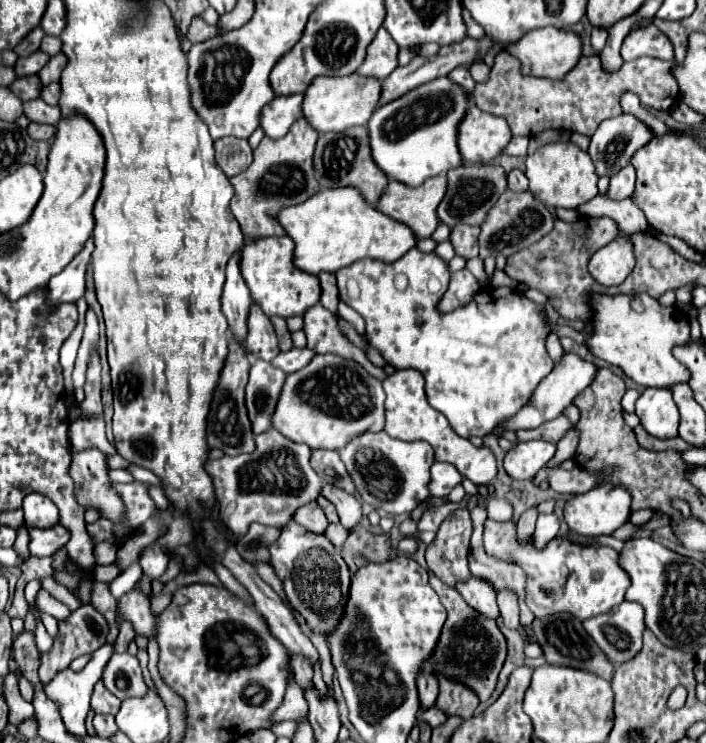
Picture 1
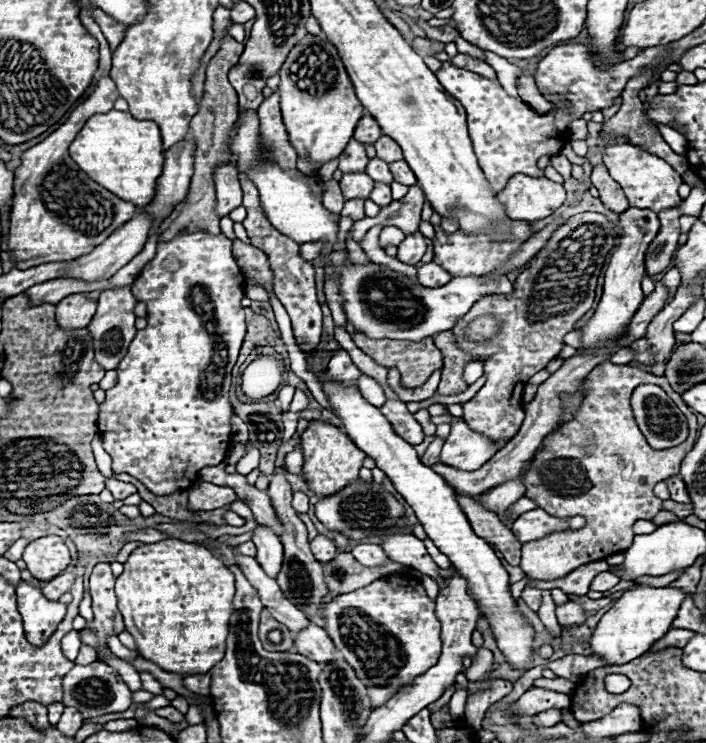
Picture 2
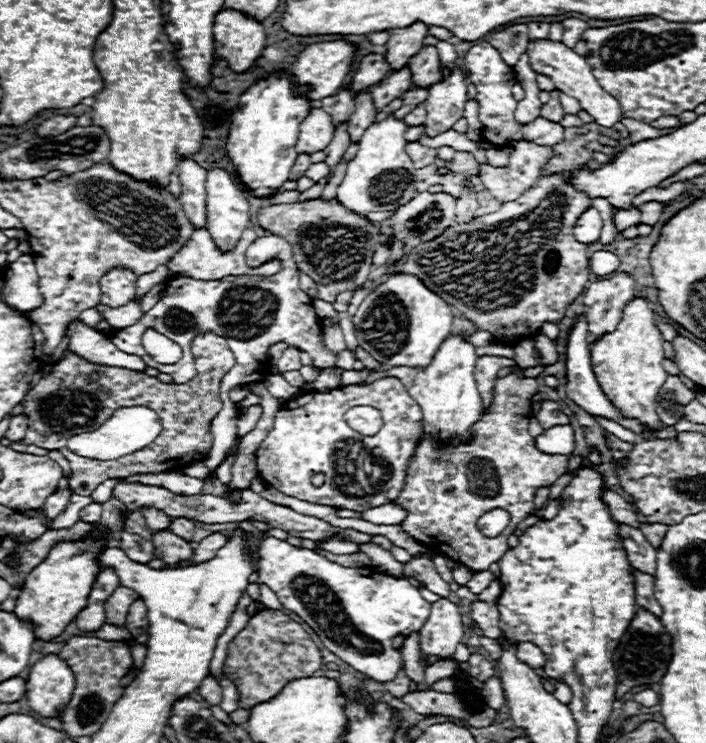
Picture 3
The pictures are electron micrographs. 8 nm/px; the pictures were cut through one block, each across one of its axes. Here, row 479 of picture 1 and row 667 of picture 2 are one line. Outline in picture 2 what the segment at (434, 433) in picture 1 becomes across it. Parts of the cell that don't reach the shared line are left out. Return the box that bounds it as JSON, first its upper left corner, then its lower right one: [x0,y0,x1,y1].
[464,648,492,682]

